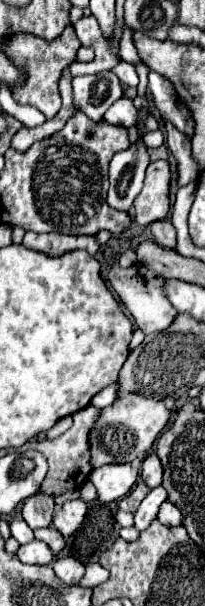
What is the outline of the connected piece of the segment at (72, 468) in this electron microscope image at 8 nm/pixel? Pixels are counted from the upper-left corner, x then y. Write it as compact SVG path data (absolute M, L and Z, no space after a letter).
M89 404L87 408L73 414L73 426L63 436L59 436L55 440L31 440L31 442L25 444L23 450L33 448L33 450L41 452L49 462L49 472L47 472L47 478L45 478L45 482L41 486L41 492L57 498L57 496L67 494L69 490L81 488L83 482L89 478L89 474L93 470L91 468L91 454L89 454L89 450L91 450L89 434L91 434L91 428L95 426L95 420L99 418L99 412L101 412L99 408Z

